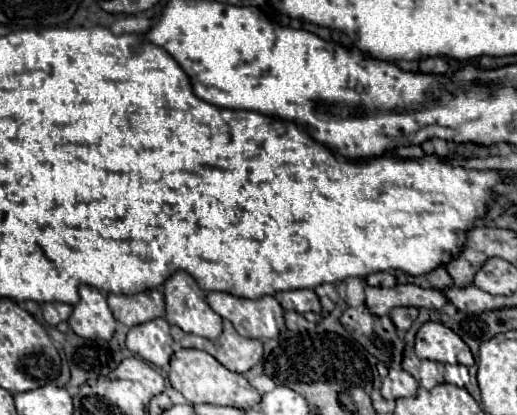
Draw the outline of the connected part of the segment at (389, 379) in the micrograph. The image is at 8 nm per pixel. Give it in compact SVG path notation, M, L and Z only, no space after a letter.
M390 369L383 378L381 395L386 399L400 399L400 397L414 397L418 389L418 381L404 369Z

